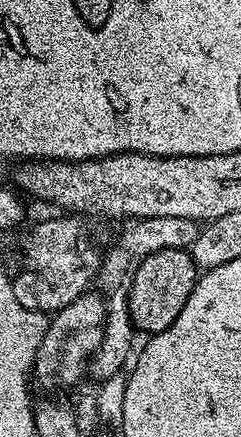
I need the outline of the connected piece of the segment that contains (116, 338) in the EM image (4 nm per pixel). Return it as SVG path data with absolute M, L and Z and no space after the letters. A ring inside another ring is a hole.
M148 217L137 220L134 235L126 231L122 235L122 240L102 257L102 270L100 272L101 294L106 300L106 328L104 329L103 340L89 360L88 375L95 381L101 381L119 374L127 366L131 358L134 347L134 335L136 328L134 322L130 320L130 290L134 274L138 267L149 255L164 249L189 249L196 241L200 230L200 224L195 219L188 217Z

